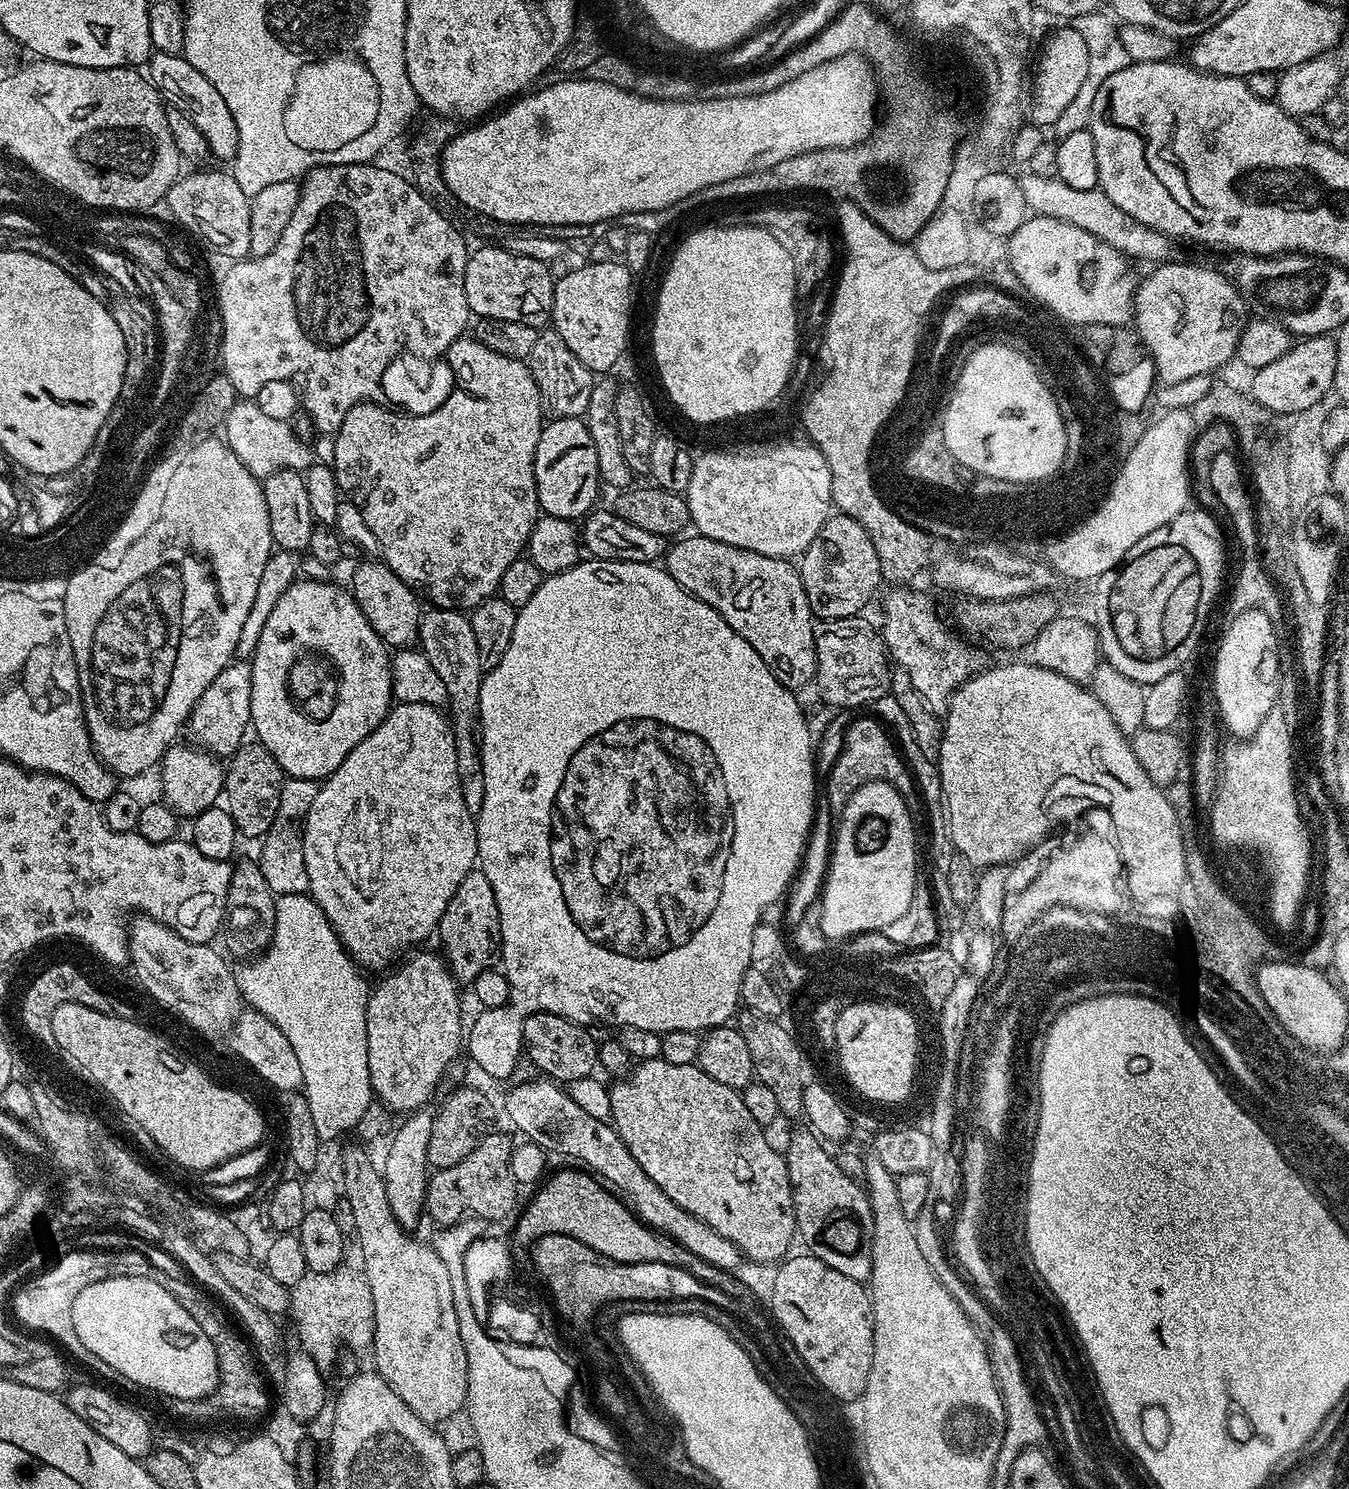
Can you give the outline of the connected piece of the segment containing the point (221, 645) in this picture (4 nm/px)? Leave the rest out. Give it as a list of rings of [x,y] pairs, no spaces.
[[[215,438],[206,441],[203,447],[195,450],[187,449],[175,461],[176,469],[167,477],[168,485],[164,488],[164,501],[160,504],[160,517],[129,546],[120,560],[120,565],[113,572],[101,570],[84,572],[84,576],[76,576],[72,580],[72,588],[66,594],[66,623],[72,628],[72,645],[76,660],[80,660],[80,680],[82,682],[83,699],[88,702],[84,710],[84,721],[92,744],[96,747],[96,755],[117,777],[140,776],[147,768],[155,769],[164,759],[164,751],[177,743],[179,732],[187,725],[188,716],[193,706],[202,698],[202,690],[222,674],[222,670],[233,663],[236,647],[242,633],[242,626],[249,617],[250,608],[254,605],[258,582],[261,581],[262,570],[274,551],[270,534],[270,518],[266,514],[266,498],[261,481],[242,466],[230,450],[227,443]]]

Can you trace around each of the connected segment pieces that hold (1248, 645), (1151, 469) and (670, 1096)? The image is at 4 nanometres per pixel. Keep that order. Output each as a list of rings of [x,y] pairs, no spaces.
[[[1249,610],[1248,616],[1240,616],[1239,622],[1232,624],[1232,632],[1222,632],[1220,649],[1216,652],[1216,665],[1212,668],[1212,688],[1216,691],[1216,704],[1219,719],[1233,732],[1236,738],[1247,738],[1255,734],[1258,726],[1271,715],[1273,697],[1276,694],[1276,680],[1282,674],[1282,663],[1279,658],[1270,655],[1272,648],[1272,632],[1277,628],[1277,623],[1271,621],[1260,610]]]
[[[1187,408],[1175,410],[1175,415],[1168,416],[1163,424],[1148,432],[1124,468],[1111,500],[1098,515],[1098,534],[1108,534],[1114,542],[1124,542],[1124,546],[1128,544],[1133,548],[1146,538],[1146,534],[1158,530],[1158,526],[1166,526],[1166,522],[1185,511],[1190,504],[1190,449],[1193,439],[1194,427]]]
[[[661,1058],[637,1063],[615,1082],[610,1088],[610,1123],[646,1175],[682,1210],[734,1242],[741,1257],[749,1256],[756,1264],[783,1261],[789,1255],[792,1239],[798,1236],[788,1162],[772,1149],[764,1133],[767,1131],[746,1110],[743,1095],[737,1089],[722,1086],[722,1082],[714,1082],[695,1063],[675,1065]]]

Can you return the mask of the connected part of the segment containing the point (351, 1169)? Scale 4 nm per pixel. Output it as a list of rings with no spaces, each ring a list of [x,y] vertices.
[[[352,1146],[343,1149],[347,1155],[347,1183],[348,1192],[343,1197],[346,1199],[348,1208],[352,1211],[352,1220],[354,1229],[363,1236],[364,1252],[367,1252],[368,1272],[371,1276],[371,1293],[373,1294],[374,1304],[374,1334],[373,1344],[371,1346],[371,1355],[376,1355],[375,1371],[379,1372],[380,1377],[387,1382],[394,1390],[394,1394],[398,1394],[398,1398],[402,1398],[402,1402],[406,1402],[406,1406],[410,1406],[410,1410],[414,1410],[414,1414],[418,1414],[418,1418],[422,1418],[428,1424],[439,1425],[439,1420],[448,1420],[456,1411],[465,1407],[468,1399],[468,1367],[466,1366],[466,1350],[462,1350],[462,1338],[458,1334],[458,1317],[454,1315],[454,1293],[450,1291],[450,1270],[446,1270],[446,1262],[442,1262],[439,1251],[435,1247],[432,1248],[428,1244],[423,1244],[420,1240],[411,1240],[409,1233],[394,1218],[394,1214],[390,1210],[390,1202],[386,1198],[386,1186],[384,1179],[377,1179],[377,1172],[372,1172],[376,1167],[373,1158],[367,1156],[360,1148]]]

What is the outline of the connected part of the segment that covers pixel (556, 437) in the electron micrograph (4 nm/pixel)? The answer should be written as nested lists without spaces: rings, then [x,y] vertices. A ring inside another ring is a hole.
[[[579,416],[547,421],[542,427],[535,450],[535,488],[541,511],[548,516],[573,522],[579,521],[597,507],[596,495],[602,489],[598,470],[598,450],[594,450],[594,438],[590,438],[588,425]]]

